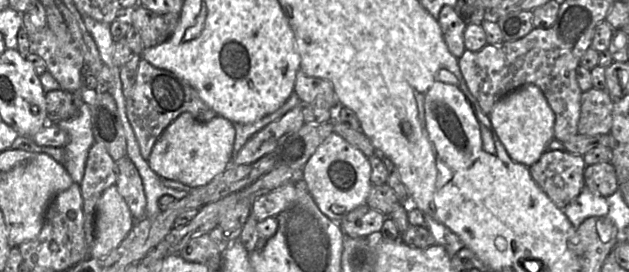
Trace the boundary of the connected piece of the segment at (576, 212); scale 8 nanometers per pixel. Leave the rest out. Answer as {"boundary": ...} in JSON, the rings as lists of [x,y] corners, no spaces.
{"boundary":[[[585,186],[578,197],[563,211],[576,228],[589,217],[608,216],[609,205],[605,197],[593,193]]]}

